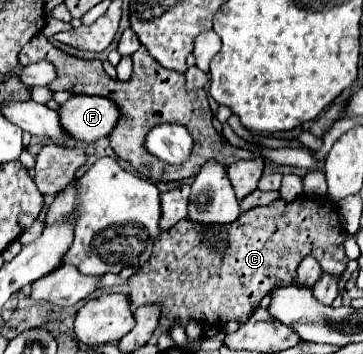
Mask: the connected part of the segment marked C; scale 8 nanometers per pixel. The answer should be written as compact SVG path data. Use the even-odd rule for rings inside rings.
M297 197L295 201L277 199L271 205L255 207L245 213L235 223L219 225L219 223L197 223L191 219L179 221L169 231L163 231L163 239L155 243L155 251L147 265L139 267L135 275L129 279L131 303L133 307L141 307L147 303L161 305L161 325L171 331L175 325L187 327L191 321L201 325L211 325L223 329L227 321L237 321L239 325L247 323L251 313L257 309L261 299L271 293L271 289L279 283L291 285L297 277L297 267L303 257L315 257L321 267L331 275L341 275L347 263L343 241L347 233L343 229L337 205L327 197Z

